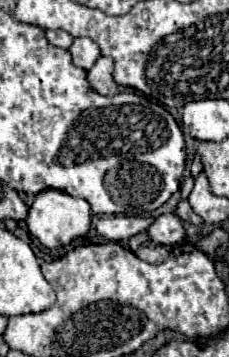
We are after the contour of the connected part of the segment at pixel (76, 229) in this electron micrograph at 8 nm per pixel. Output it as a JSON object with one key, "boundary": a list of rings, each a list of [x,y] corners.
{"boundary":[[[44,191],[42,195],[36,195],[34,203],[30,205],[30,213],[26,219],[28,231],[48,249],[60,249],[70,245],[72,241],[84,237],[90,231],[92,225],[92,213],[86,199],[66,195],[62,191]]]}

